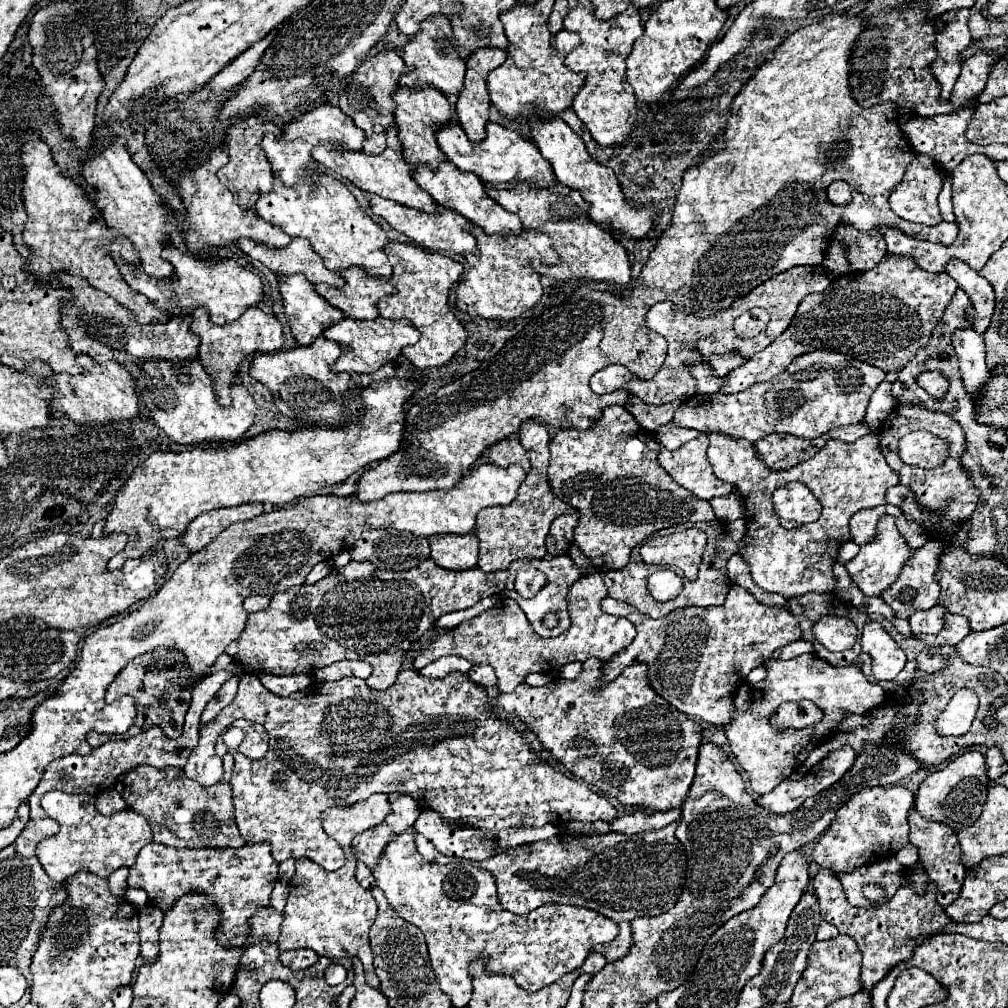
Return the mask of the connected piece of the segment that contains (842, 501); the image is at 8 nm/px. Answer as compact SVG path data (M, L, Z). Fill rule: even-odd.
M708 435L708 439L708 461L716 477L734 483L744 499L746 535L738 543L738 553L748 561L756 585L764 591L780 593L786 599L804 593L830 593L836 587L832 567L838 549L852 539L848 529L850 517L860 509L884 505L886 489L900 483L898 475L886 463L876 435L864 435L854 443L828 441L812 459L778 473L768 471L768 467L756 459L752 443L736 443L734 439L724 439L724 435ZM788 481L804 483L818 497L822 513L812 525L798 529L780 527L772 507L772 493Z

